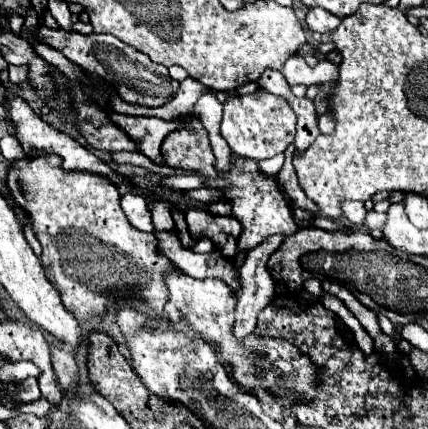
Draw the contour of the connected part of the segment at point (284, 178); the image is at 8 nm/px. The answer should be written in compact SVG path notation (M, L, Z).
M291 143L288 146L288 149L284 152L285 162L284 167L278 171L278 183L282 187L282 191L286 193L286 197L290 199L292 207L302 207L302 209L308 209L312 213L318 211L318 207L314 203L310 203L310 199L304 195L298 179L296 179L296 171L294 165L292 165L293 152L294 152L294 143Z

